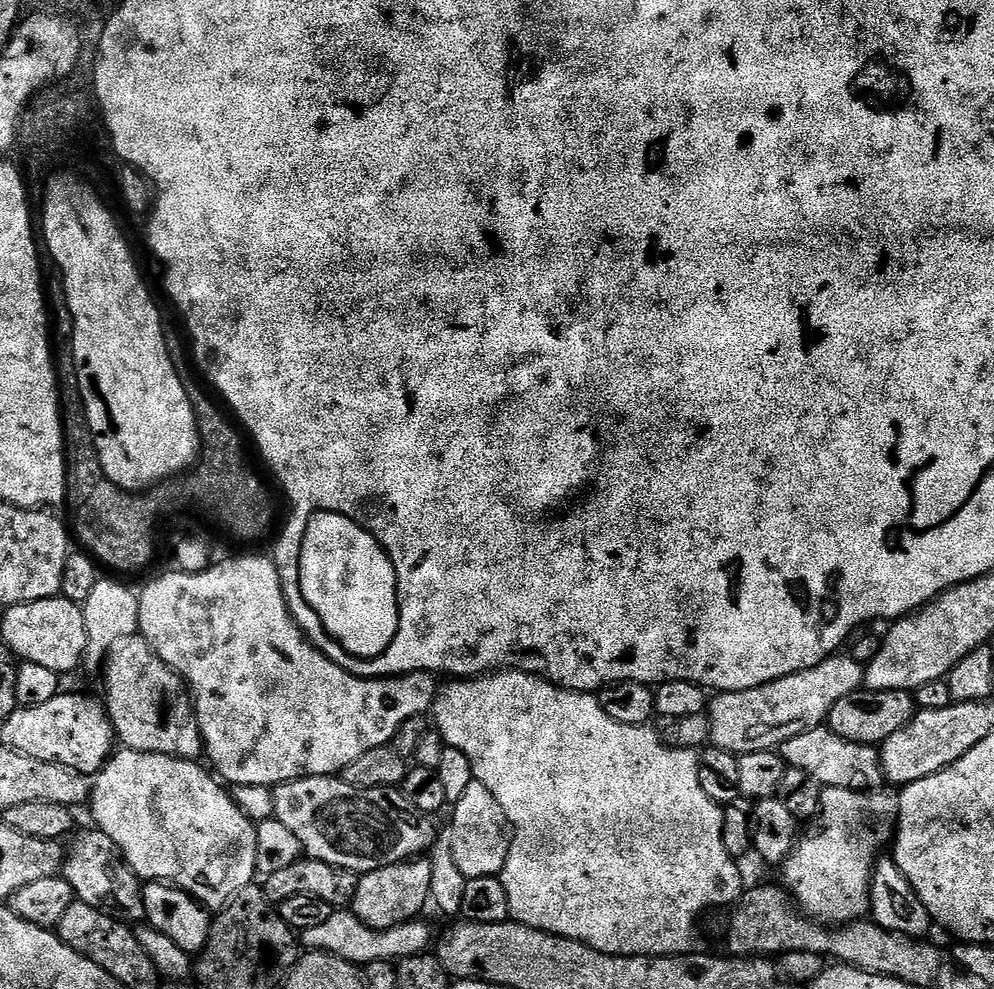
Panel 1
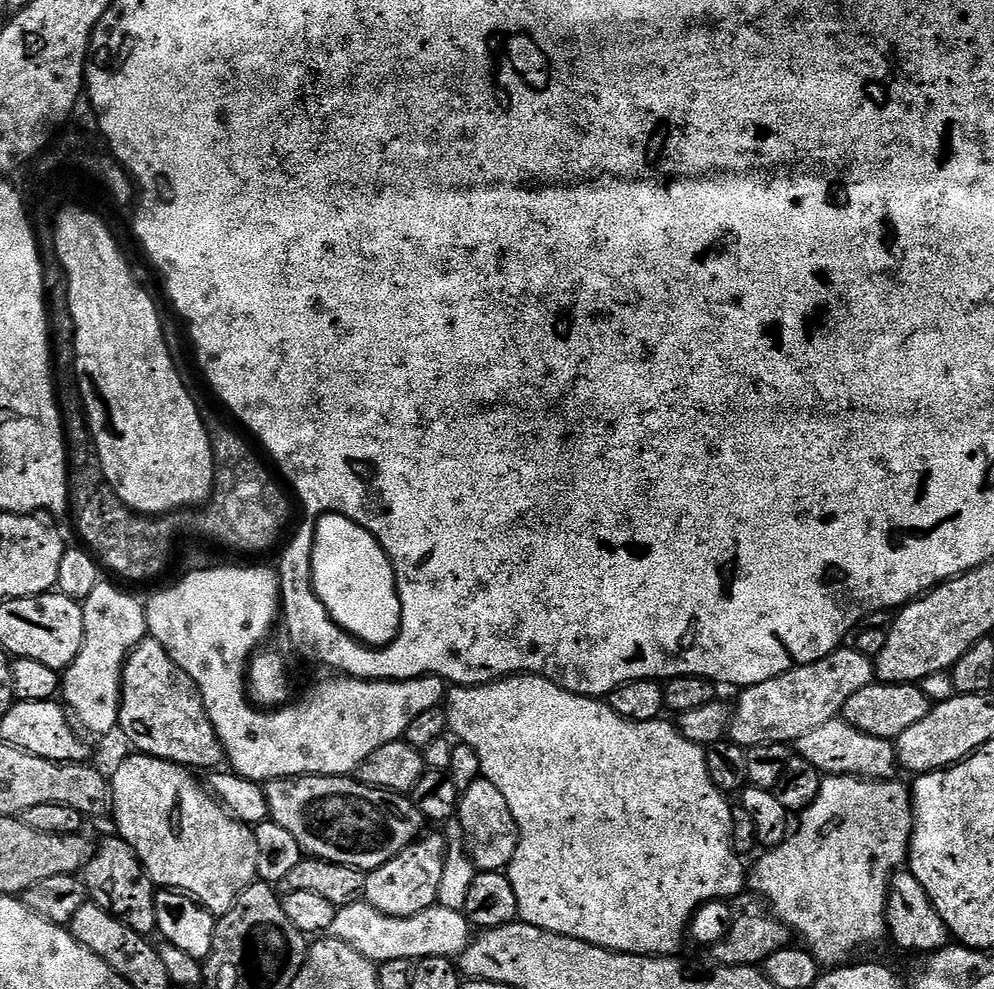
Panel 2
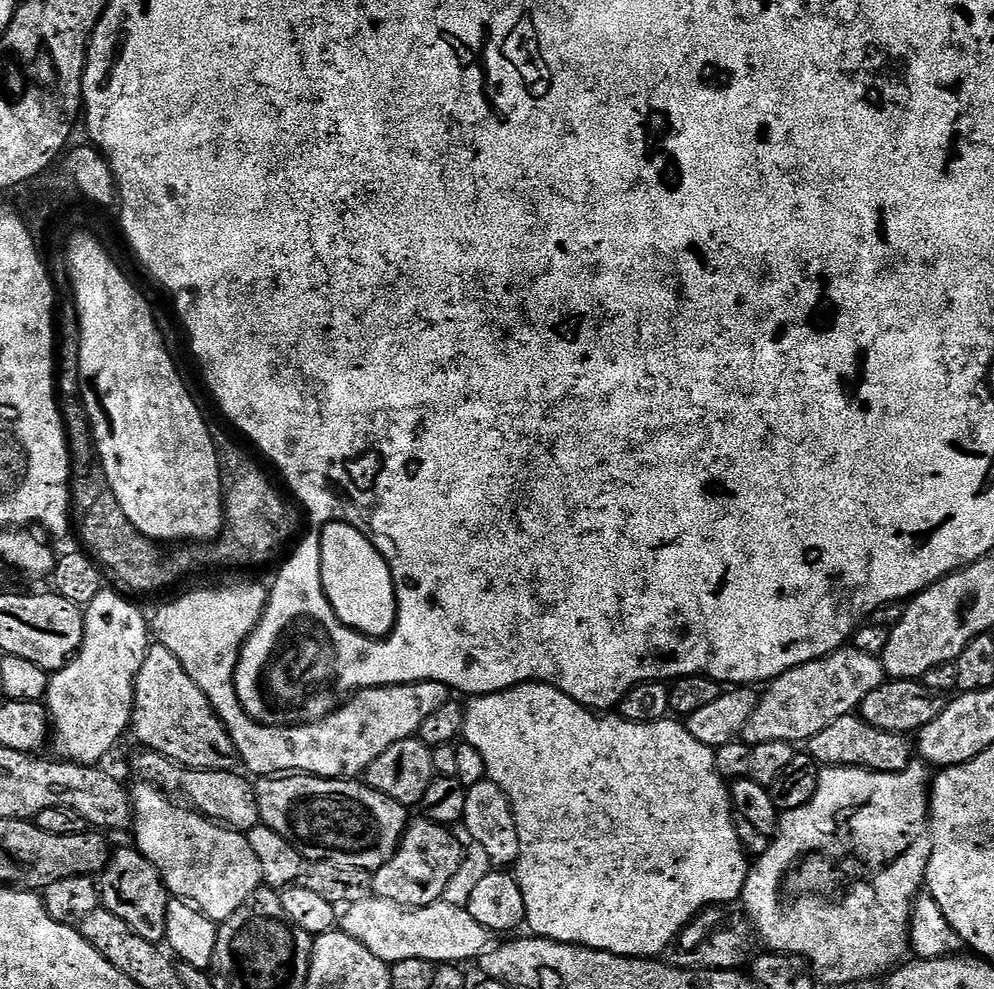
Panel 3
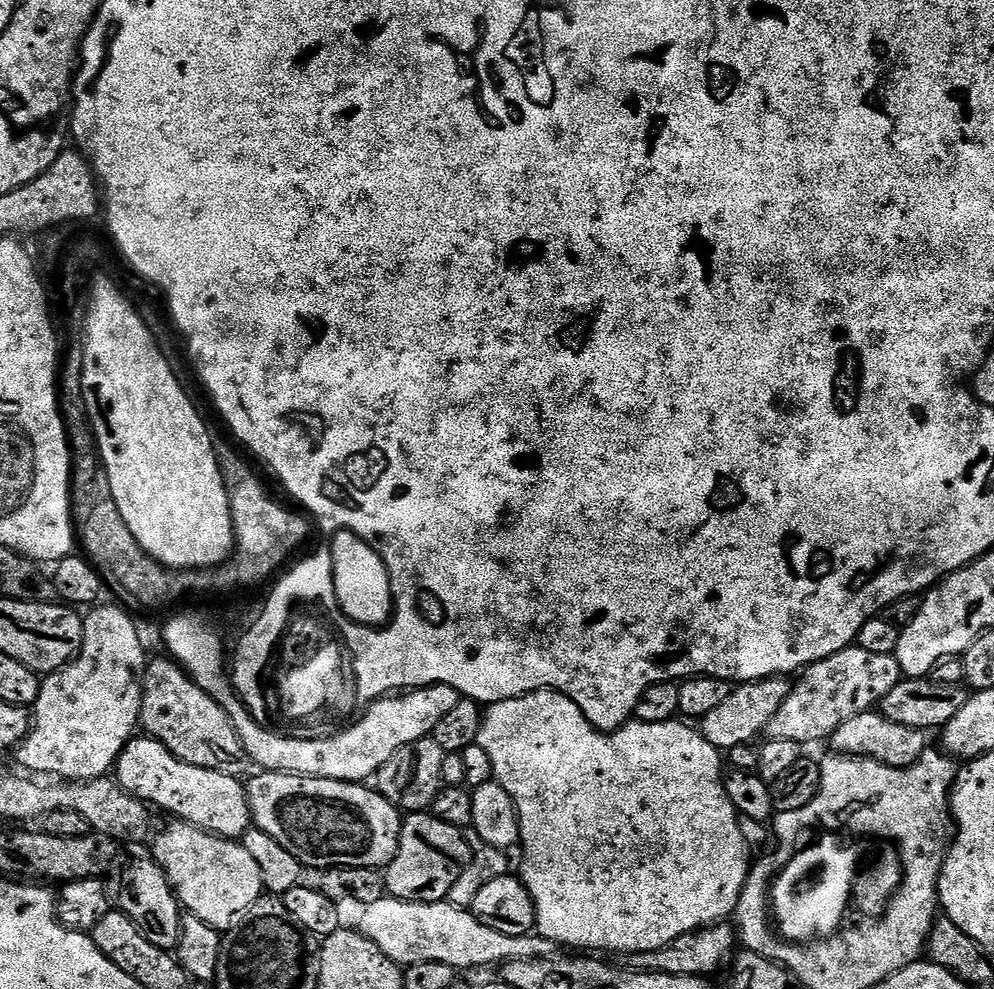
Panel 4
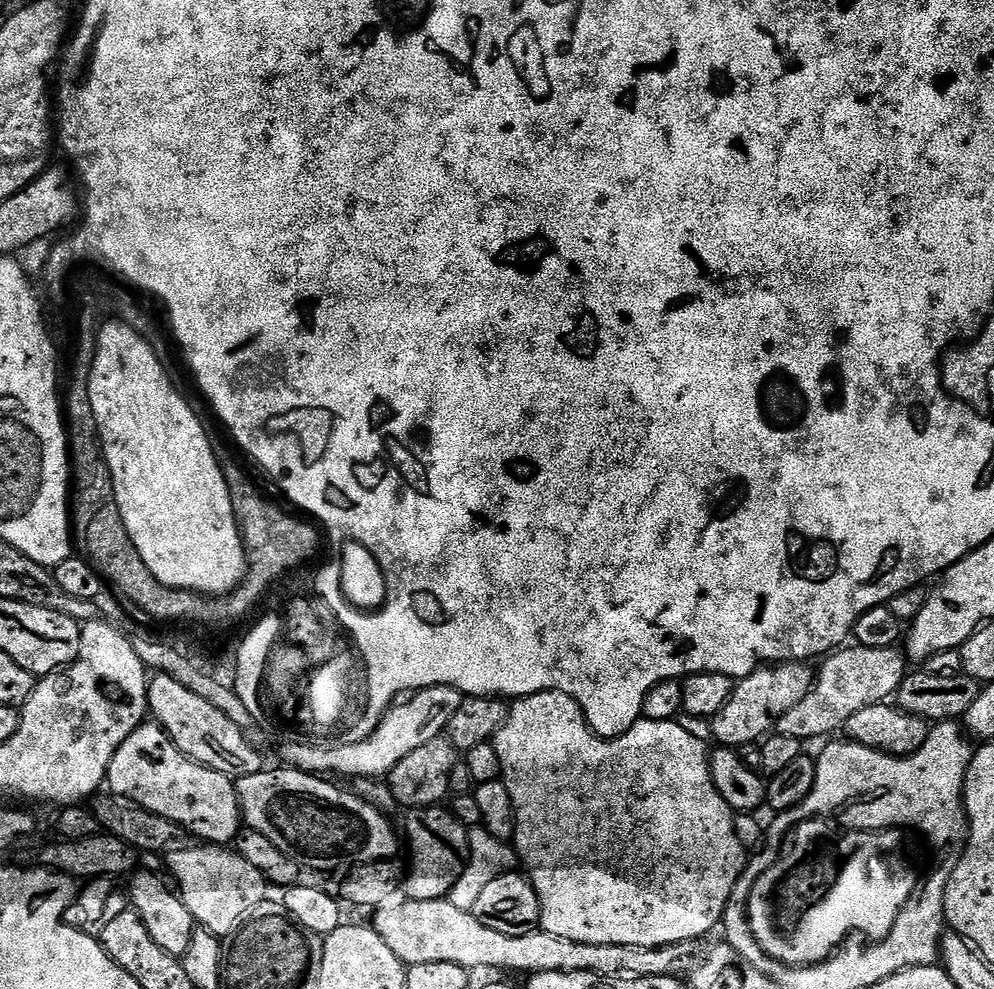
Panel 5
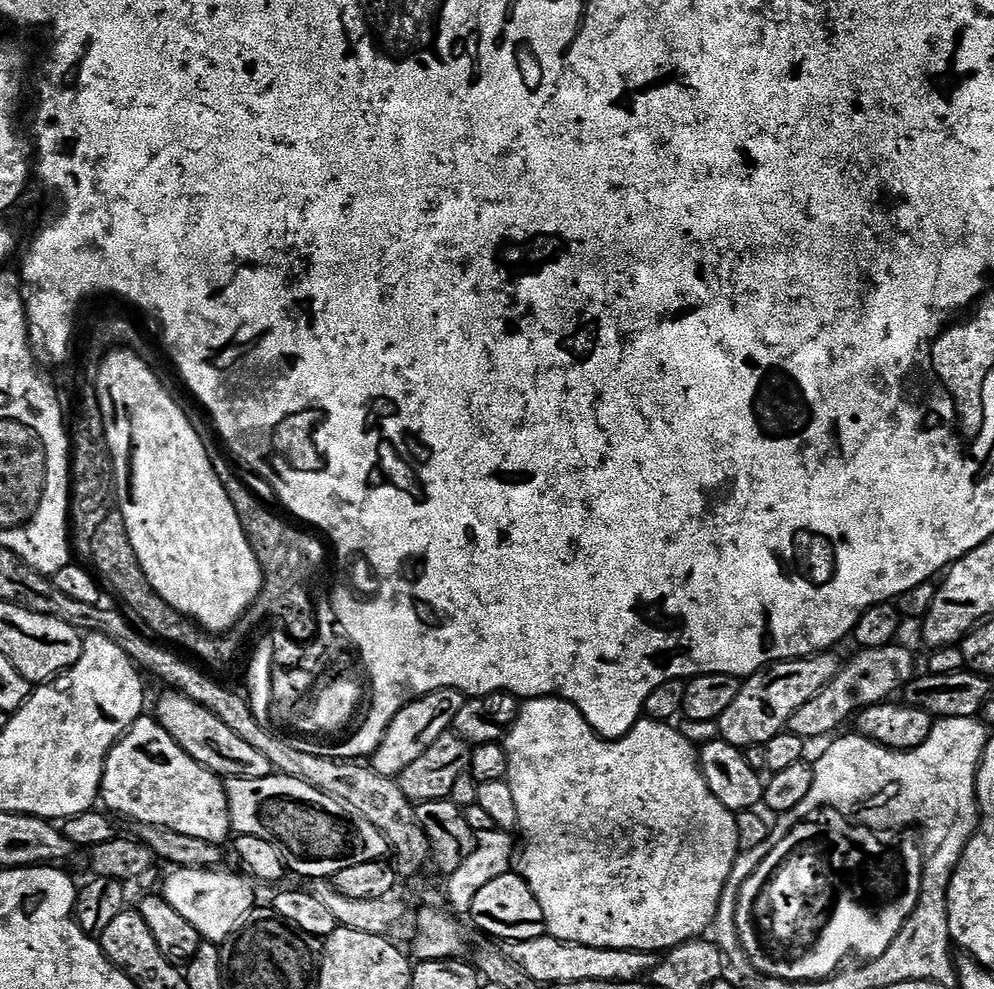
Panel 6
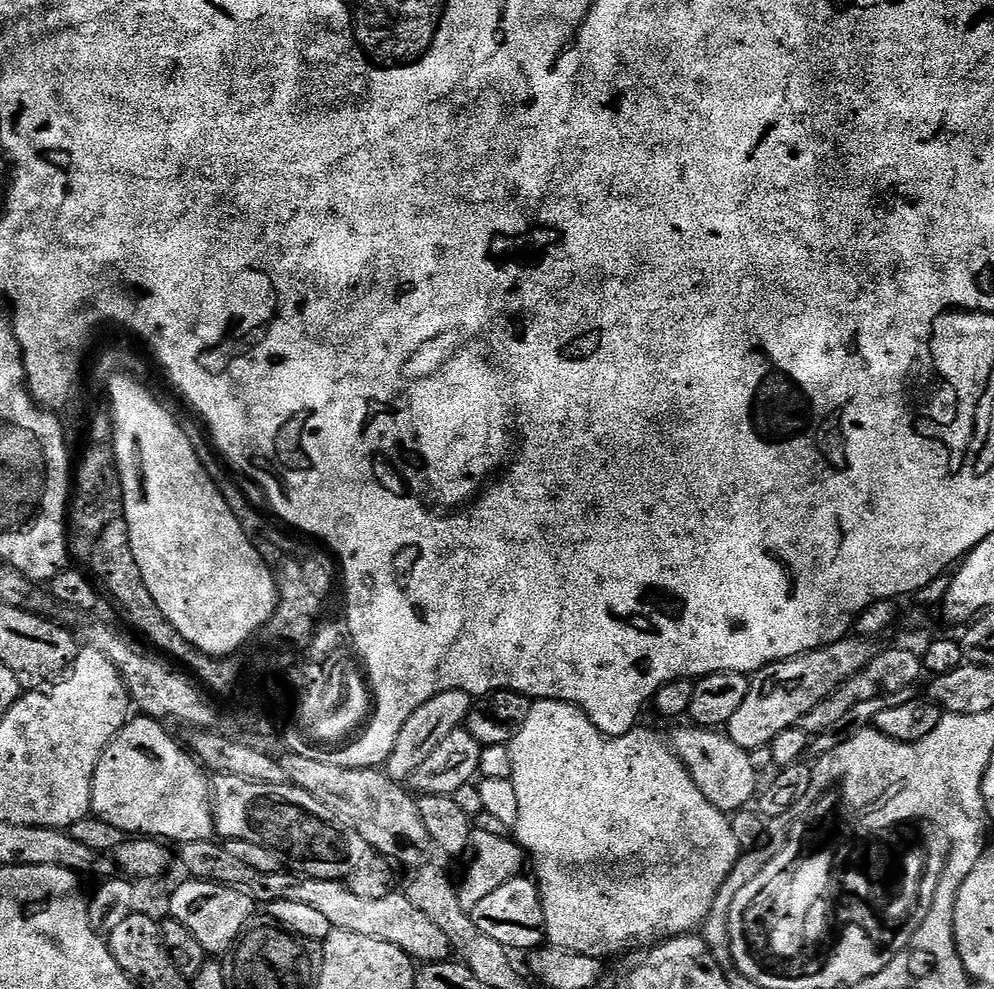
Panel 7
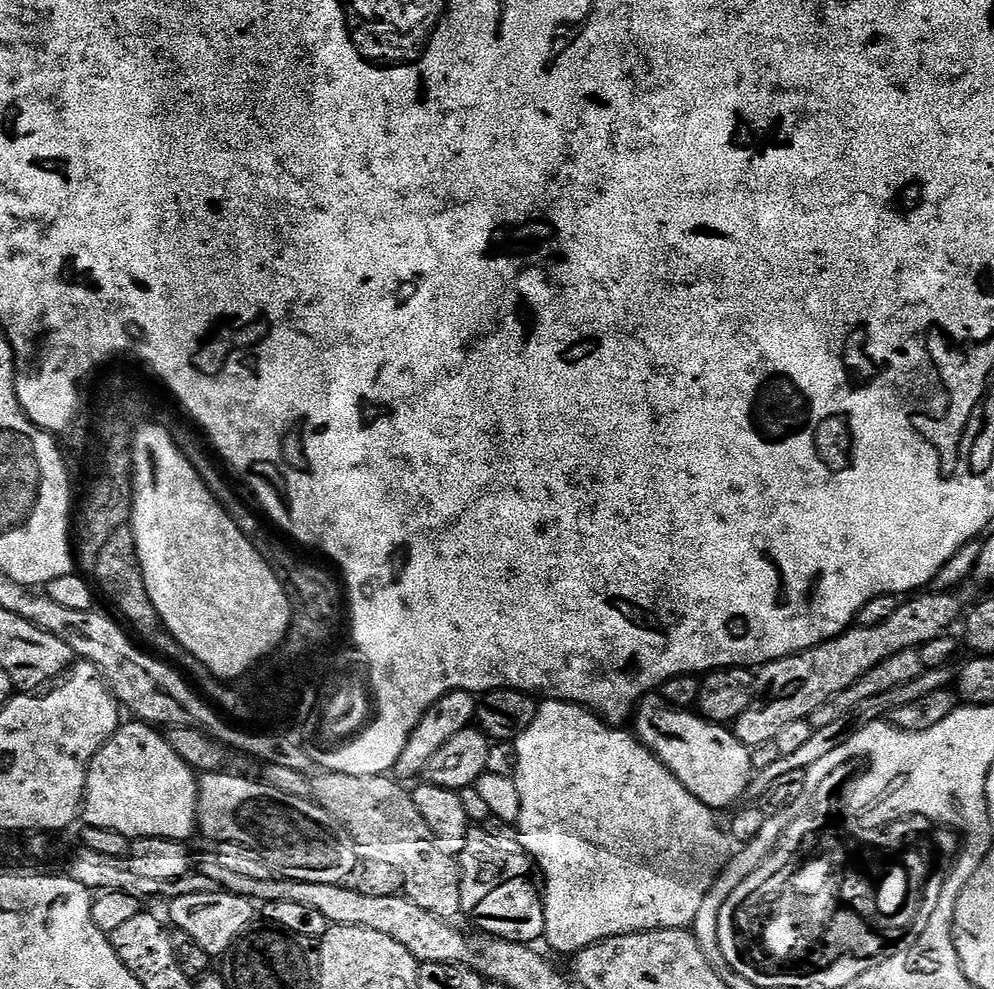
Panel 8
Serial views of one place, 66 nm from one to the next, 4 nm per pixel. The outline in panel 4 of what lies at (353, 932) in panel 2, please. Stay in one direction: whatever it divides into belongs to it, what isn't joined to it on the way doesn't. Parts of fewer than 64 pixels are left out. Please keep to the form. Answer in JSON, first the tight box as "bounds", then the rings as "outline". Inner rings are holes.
{"bounds":[358,895,558,968],"outline":[[[383,895],[379,900],[363,905],[358,931],[366,937],[386,958],[395,964],[407,966],[418,962],[442,962],[446,966],[463,968],[484,968],[487,964],[503,966],[509,960],[537,960],[543,956],[555,956],[558,945],[545,940],[539,934],[511,936],[498,934],[490,926],[482,926],[467,907],[455,908],[452,902],[423,904],[395,900]]]}

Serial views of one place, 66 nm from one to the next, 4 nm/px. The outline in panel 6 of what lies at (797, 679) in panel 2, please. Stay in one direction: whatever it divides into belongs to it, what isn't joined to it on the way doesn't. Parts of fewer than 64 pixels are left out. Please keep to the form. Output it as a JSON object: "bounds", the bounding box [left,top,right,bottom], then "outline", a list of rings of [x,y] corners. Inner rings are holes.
{"bounds":[787,642,917,742],"outline":[[[893,642],[881,648],[865,648],[857,651],[852,661],[845,663],[835,678],[794,718],[790,718],[787,731],[801,736],[806,742],[812,742],[819,736],[831,737],[835,728],[851,721],[861,708],[869,708],[871,704],[883,704],[889,698],[901,691],[917,675],[916,660],[908,648],[903,648],[900,642]]]}

